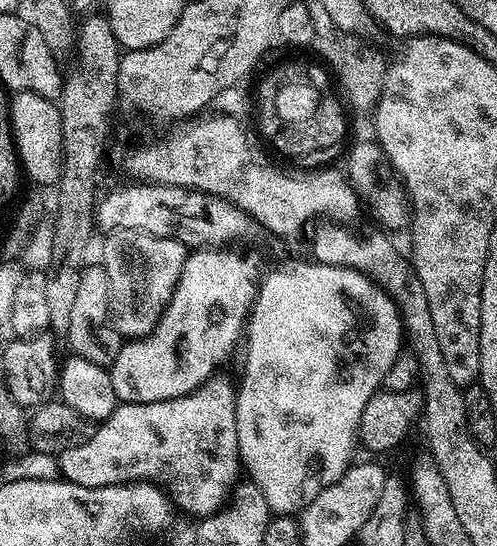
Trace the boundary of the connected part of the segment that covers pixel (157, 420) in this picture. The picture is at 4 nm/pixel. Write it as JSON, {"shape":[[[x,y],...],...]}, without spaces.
{"shape":[[[216,379],[210,380],[207,384],[200,386],[199,389],[195,389],[190,395],[182,395],[178,399],[159,401],[158,403],[117,404],[116,410],[104,421],[97,424],[96,434],[94,439],[90,439],[90,443],[78,443],[78,447],[63,449],[58,454],[58,461],[60,461],[59,476],[70,483],[78,483],[78,487],[110,487],[111,485],[126,485],[133,481],[147,481],[153,485],[159,485],[177,510],[185,509],[186,512],[193,513],[196,519],[209,517],[211,513],[215,513],[217,509],[221,508],[229,496],[234,485],[232,476],[235,475],[236,469],[238,473],[238,468],[241,466],[240,452],[238,451],[238,427],[236,426],[236,394],[233,386],[219,385],[218,381]]]}

